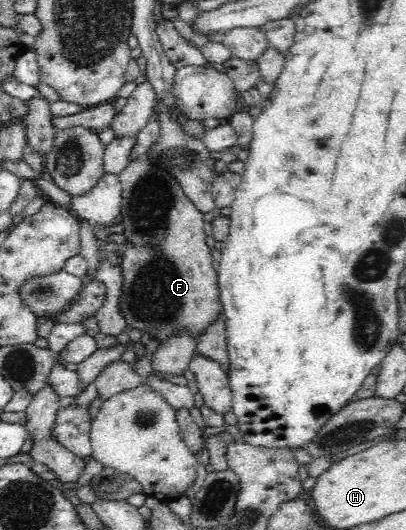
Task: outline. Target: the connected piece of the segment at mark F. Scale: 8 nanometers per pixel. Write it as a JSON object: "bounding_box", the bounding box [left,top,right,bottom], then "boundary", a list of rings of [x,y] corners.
{"bounding_box":[118,153,223,344],"boundary":[[[144,153],[135,160],[132,160],[128,165],[119,173],[121,192],[123,202],[121,205],[122,225],[124,226],[124,237],[126,238],[124,245],[126,246],[125,252],[123,253],[123,259],[121,263],[123,273],[123,286],[122,293],[119,295],[118,308],[122,311],[122,316],[126,320],[126,326],[128,330],[138,329],[142,334],[148,333],[148,337],[156,340],[159,344],[168,342],[173,336],[181,335],[181,332],[186,331],[192,334],[192,338],[199,340],[199,337],[205,333],[205,329],[210,326],[213,322],[216,322],[221,316],[223,316],[223,309],[221,306],[219,296],[219,285],[218,276],[216,269],[212,266],[212,257],[210,256],[211,247],[206,244],[204,234],[204,219],[199,209],[196,209],[195,204],[184,192],[182,185],[179,184],[179,180],[176,177],[172,177],[168,170],[164,166],[156,164],[150,160],[150,154]]]}

